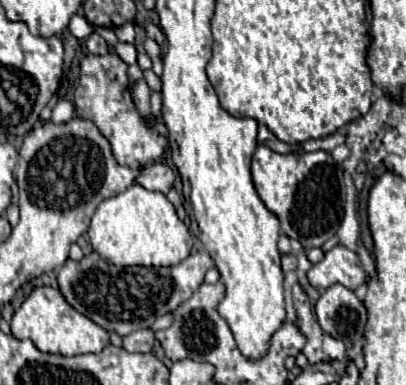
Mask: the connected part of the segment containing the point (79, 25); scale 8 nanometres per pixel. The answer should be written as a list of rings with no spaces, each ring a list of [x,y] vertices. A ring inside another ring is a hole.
[[[74,16],[74,18],[70,20],[70,32],[72,32],[78,40],[84,40],[84,38],[90,36],[92,26],[90,26],[82,16]]]

